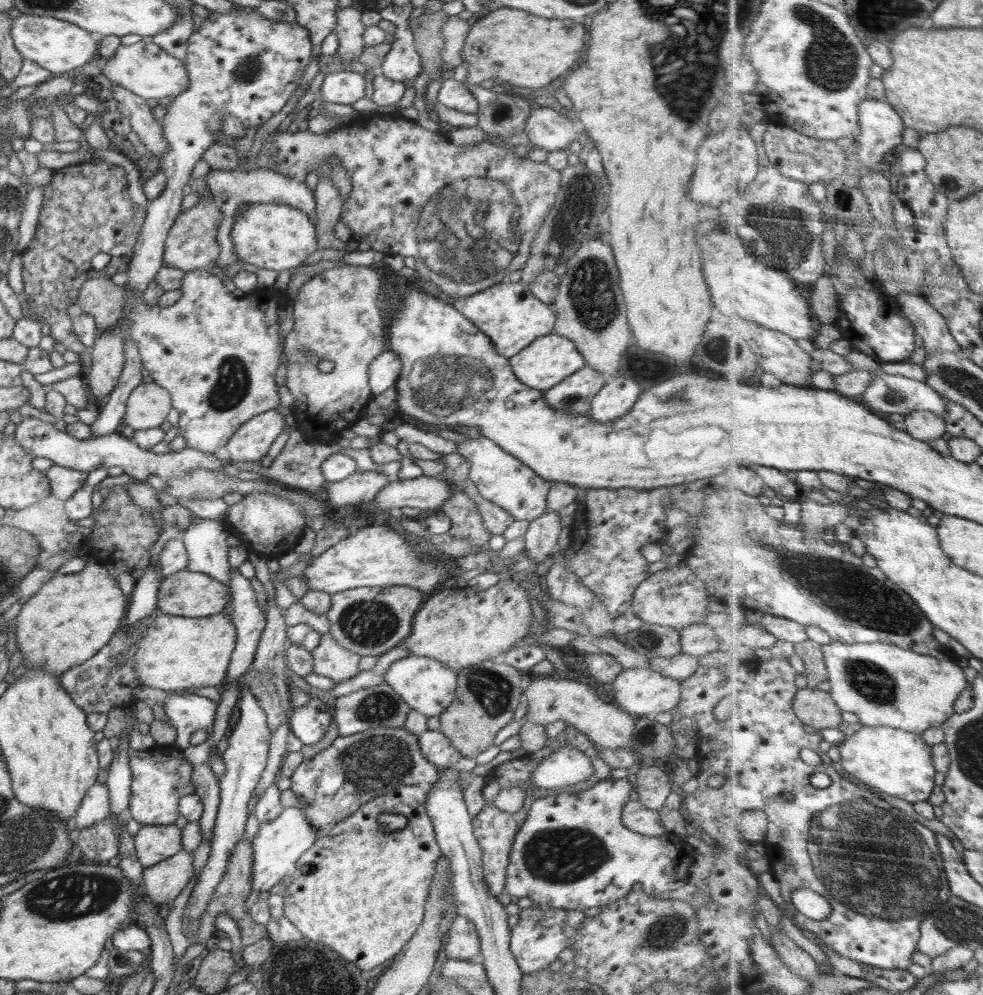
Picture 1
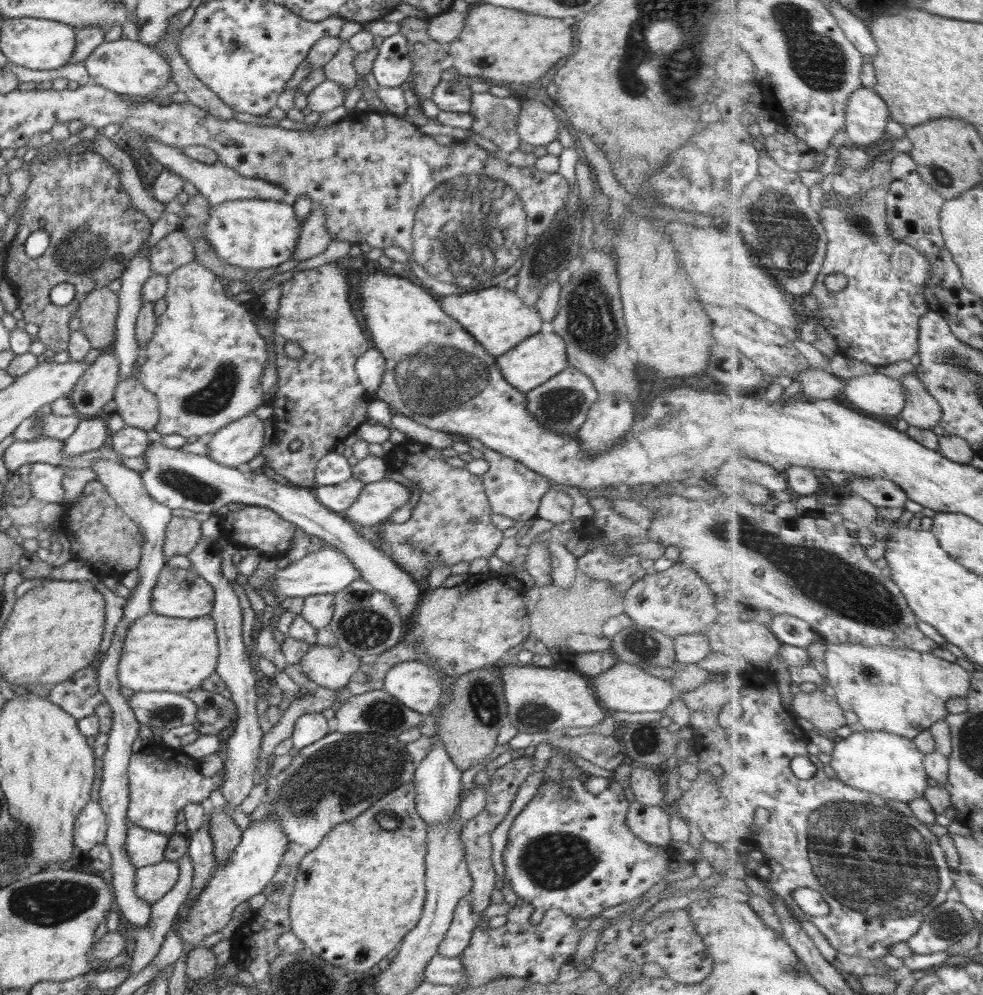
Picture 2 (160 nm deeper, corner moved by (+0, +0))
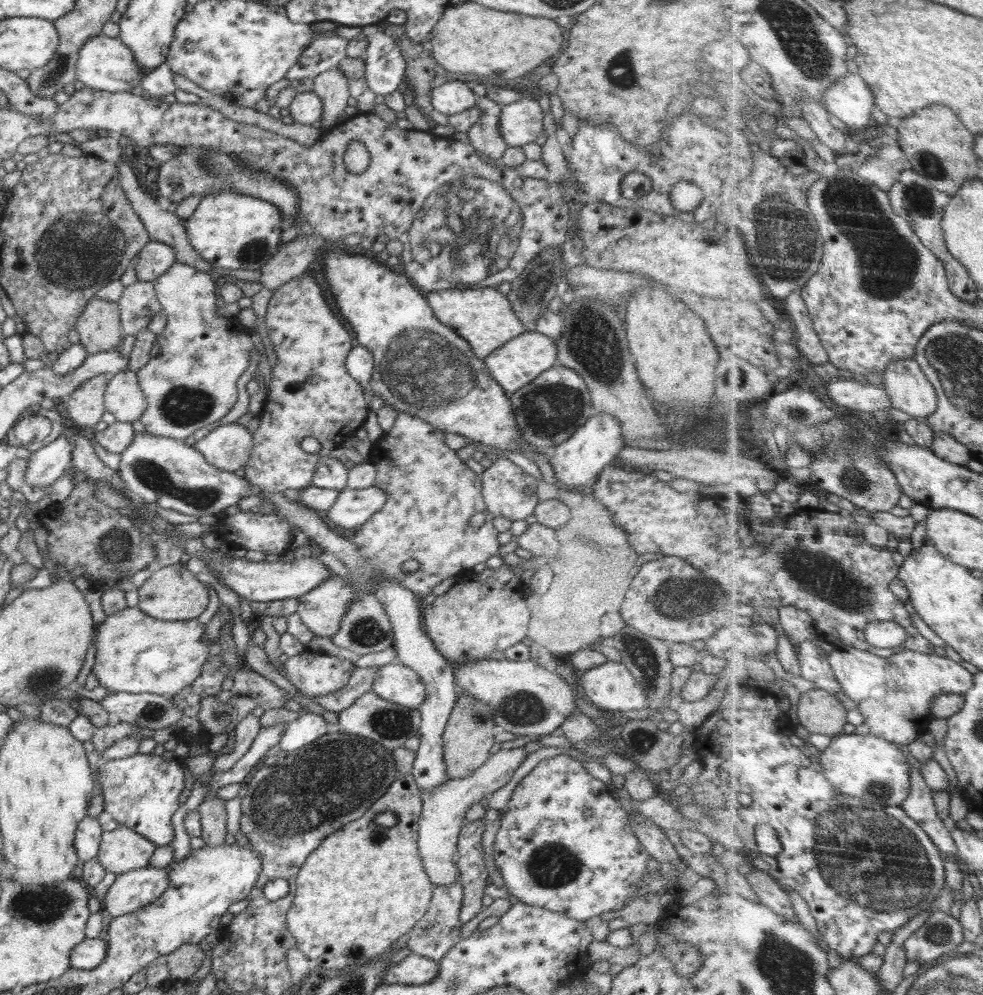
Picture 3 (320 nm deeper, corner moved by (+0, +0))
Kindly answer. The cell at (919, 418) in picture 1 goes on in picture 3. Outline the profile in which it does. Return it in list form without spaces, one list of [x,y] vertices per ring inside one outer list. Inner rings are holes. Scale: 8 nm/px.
[[[916,360],[894,362],[880,380],[884,382],[894,408],[924,418],[939,409],[937,387]]]

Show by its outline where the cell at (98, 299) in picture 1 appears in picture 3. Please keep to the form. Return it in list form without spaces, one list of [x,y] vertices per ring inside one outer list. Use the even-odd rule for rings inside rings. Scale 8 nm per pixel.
[[[96,296],[87,302],[78,317],[75,330],[86,353],[110,352],[121,345],[123,332],[117,302],[102,300]]]

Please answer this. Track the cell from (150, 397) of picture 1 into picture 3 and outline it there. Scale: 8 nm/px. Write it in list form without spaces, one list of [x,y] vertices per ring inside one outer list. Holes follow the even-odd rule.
[[[128,368],[111,376],[106,385],[104,398],[105,410],[111,412],[120,422],[131,423],[134,420],[140,420],[142,413],[146,410],[145,394],[138,384],[137,373],[130,371]]]

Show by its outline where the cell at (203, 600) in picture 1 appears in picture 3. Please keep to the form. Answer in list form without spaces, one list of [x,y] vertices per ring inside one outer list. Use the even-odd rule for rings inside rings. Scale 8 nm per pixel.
[[[184,561],[152,572],[151,576],[137,589],[139,596],[137,607],[158,620],[196,619],[208,606],[208,589],[194,575],[186,569]]]

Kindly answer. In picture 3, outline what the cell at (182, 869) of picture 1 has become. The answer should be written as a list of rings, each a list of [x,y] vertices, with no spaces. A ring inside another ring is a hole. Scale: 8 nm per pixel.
[[[149,865],[119,874],[102,899],[102,910],[110,919],[134,913],[154,902],[168,888],[166,868]]]

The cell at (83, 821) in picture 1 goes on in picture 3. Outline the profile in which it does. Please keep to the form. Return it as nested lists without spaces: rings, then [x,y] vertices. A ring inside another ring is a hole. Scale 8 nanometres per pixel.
[[[86,815],[76,828],[74,836],[74,847],[77,852],[77,858],[86,862],[97,856],[100,851],[100,842],[102,840],[102,819]]]

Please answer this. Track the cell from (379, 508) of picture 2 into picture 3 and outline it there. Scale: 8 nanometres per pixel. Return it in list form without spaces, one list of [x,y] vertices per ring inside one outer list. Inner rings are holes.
[[[347,486],[340,491],[332,508],[323,512],[327,522],[340,528],[362,526],[374,513],[386,504],[386,492],[377,486],[352,490]]]

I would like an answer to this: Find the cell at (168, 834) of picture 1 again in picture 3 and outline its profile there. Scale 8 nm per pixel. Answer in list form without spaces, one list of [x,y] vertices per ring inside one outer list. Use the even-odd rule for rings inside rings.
[[[122,826],[104,832],[99,848],[97,857],[104,870],[119,875],[148,867],[157,847],[134,830]]]

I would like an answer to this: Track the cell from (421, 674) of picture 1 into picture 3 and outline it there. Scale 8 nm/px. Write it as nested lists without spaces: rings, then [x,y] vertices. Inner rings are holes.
[[[402,663],[387,664],[375,674],[371,692],[386,701],[418,709],[426,699],[426,688],[421,678]]]

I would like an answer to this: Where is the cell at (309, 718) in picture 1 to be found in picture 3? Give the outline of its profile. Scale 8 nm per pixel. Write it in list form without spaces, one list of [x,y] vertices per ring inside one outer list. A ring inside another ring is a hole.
[[[308,712],[288,724],[279,746],[281,750],[285,751],[298,750],[302,746],[315,742],[329,732],[323,716]]]

